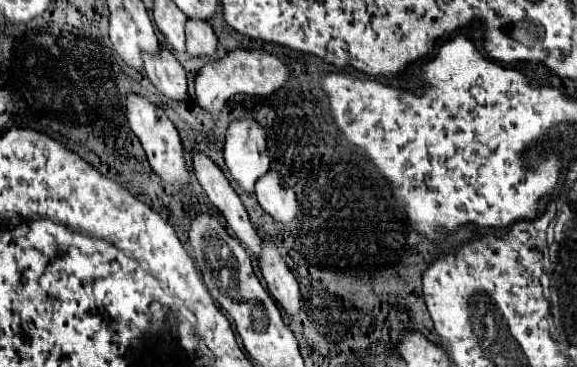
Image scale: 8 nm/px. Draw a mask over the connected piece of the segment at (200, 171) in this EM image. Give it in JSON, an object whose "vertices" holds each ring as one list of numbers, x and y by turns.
{"vertices":[[193,150,191,154,193,158,193,172,199,180,199,184,203,186,205,194,209,196,209,200,215,204,215,208,225,216,225,220,229,222,229,226,235,230,237,238,243,242,243,246,251,252,251,254,259,254,259,246,261,240,255,234,253,224,249,222,247,210,241,202,241,198,237,196,237,192,231,188,229,180,225,178,225,174,221,172,221,168,207,158,203,152]]}

